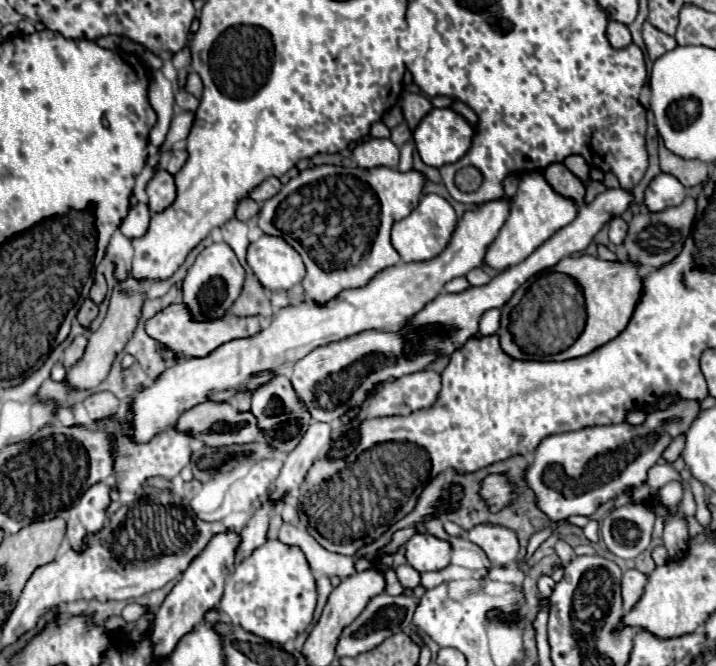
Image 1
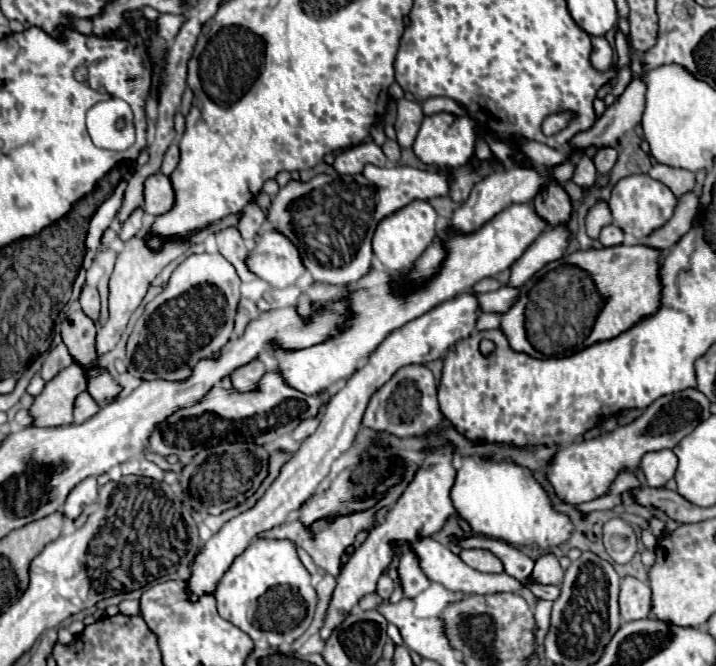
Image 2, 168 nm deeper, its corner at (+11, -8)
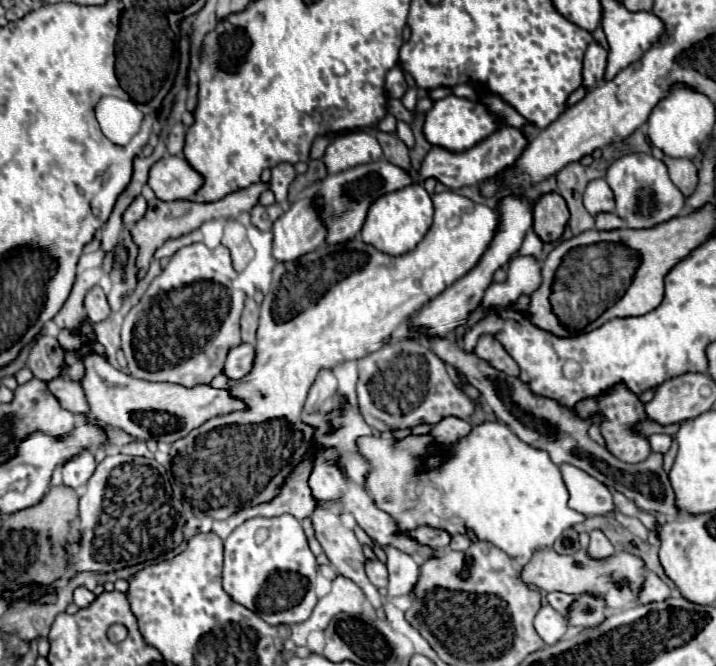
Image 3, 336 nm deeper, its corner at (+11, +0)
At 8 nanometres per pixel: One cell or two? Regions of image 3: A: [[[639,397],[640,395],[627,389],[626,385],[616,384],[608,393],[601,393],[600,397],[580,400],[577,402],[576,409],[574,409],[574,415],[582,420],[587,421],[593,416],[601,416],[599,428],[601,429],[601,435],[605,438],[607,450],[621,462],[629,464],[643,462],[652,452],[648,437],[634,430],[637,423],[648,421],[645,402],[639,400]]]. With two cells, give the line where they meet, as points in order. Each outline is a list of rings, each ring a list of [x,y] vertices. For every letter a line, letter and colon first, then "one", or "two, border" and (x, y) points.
A: one

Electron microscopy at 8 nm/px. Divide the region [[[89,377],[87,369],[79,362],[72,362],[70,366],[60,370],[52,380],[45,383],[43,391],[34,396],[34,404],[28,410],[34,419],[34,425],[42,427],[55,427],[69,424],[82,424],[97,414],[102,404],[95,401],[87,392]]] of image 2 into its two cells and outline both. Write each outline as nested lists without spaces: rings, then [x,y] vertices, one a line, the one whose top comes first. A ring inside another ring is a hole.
[[[72,362],[70,366],[60,370],[52,380],[45,383],[43,391],[34,396],[34,404],[28,410],[34,419],[34,425],[42,427],[55,427],[74,423],[75,399],[82,392],[86,392],[89,385],[87,369],[79,362]]]
[[[82,392],[75,399],[74,404],[74,424],[82,424],[97,414],[102,408],[102,404],[95,401],[89,392]]]

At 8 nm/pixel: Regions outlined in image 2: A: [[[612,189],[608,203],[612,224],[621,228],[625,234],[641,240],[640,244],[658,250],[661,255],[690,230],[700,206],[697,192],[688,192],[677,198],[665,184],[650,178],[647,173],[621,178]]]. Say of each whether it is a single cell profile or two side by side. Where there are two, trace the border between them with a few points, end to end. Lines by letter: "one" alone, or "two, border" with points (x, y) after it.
A: two, border (678, 198), (670, 218), (641, 240)

